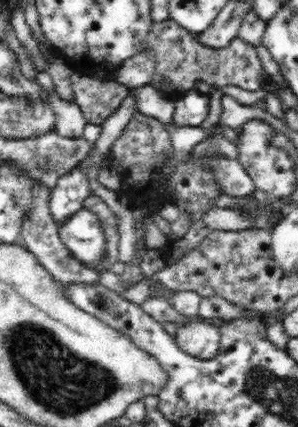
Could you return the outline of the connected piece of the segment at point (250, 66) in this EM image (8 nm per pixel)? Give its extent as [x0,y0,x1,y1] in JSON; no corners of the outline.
[143,19,266,94]

